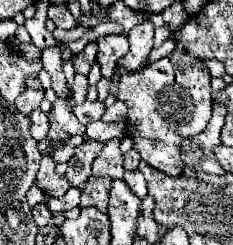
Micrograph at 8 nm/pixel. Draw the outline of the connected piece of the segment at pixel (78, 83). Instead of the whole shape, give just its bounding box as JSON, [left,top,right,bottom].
[72,74,88,104]

